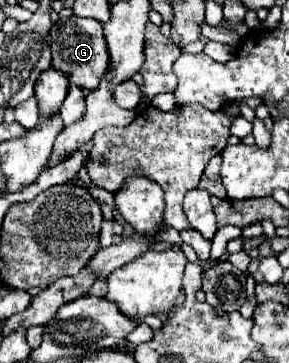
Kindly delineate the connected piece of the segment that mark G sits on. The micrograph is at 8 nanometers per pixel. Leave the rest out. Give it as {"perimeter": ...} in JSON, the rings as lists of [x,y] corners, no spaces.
{"perimeter":[[[70,16],[66,20],[58,20],[52,30],[52,68],[64,72],[68,76],[70,84],[80,86],[82,90],[90,92],[100,86],[100,80],[110,72],[110,54],[104,38],[102,24],[90,18],[78,18]]]}

